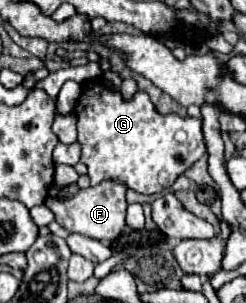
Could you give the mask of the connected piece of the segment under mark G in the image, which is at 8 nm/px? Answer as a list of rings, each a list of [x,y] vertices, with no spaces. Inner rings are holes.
[[[102,78],[84,84],[80,102],[70,112],[76,118],[78,144],[82,146],[80,162],[88,166],[92,186],[112,180],[122,182],[138,194],[160,194],[170,188],[196,160],[206,152],[200,118],[180,118],[178,114],[158,114],[146,90],[138,90],[126,100],[112,90]]]

